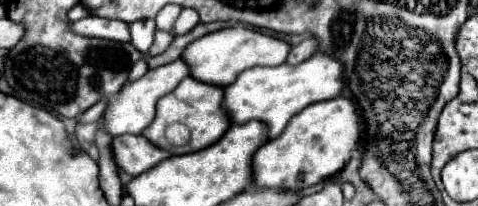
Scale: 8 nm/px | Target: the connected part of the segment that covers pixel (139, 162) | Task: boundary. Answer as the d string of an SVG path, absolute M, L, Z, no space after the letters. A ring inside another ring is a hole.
M119 135L119 137L115 137L113 139L113 153L115 153L117 165L133 177L153 169L163 159L173 157L169 151L149 143L143 135Z

